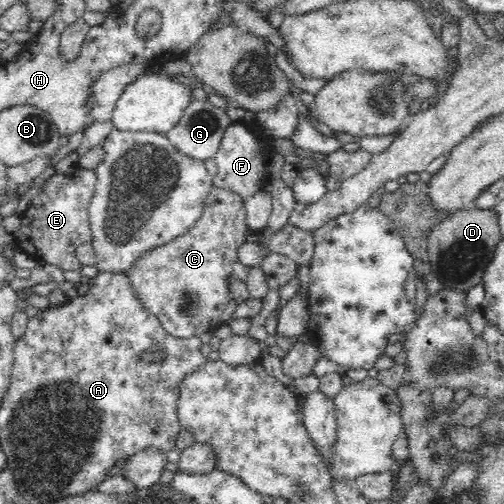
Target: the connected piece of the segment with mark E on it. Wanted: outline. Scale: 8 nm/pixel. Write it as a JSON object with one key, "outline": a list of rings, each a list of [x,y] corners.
{"outline":[[[78,163],[72,164],[63,173],[56,171],[42,186],[42,193],[35,196],[20,215],[20,228],[14,234],[19,250],[63,271],[80,269],[76,250],[81,244],[91,242],[88,205],[94,196],[96,179],[95,169],[86,170]]]}

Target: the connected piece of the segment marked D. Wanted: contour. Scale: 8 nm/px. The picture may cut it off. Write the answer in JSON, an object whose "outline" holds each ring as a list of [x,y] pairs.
{"outline":[[[469,206],[454,210],[448,218],[438,223],[428,237],[427,251],[433,276],[438,276],[444,289],[467,293],[483,280],[486,267],[502,242],[503,234],[494,209],[482,210]]]}

